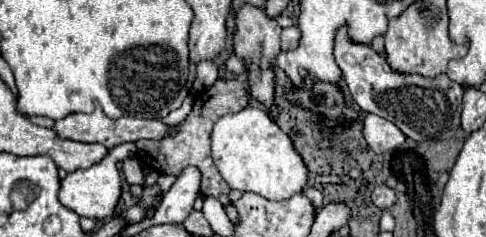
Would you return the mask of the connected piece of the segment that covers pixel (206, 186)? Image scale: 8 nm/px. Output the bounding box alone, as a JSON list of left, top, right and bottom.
[137,79,249,197]

